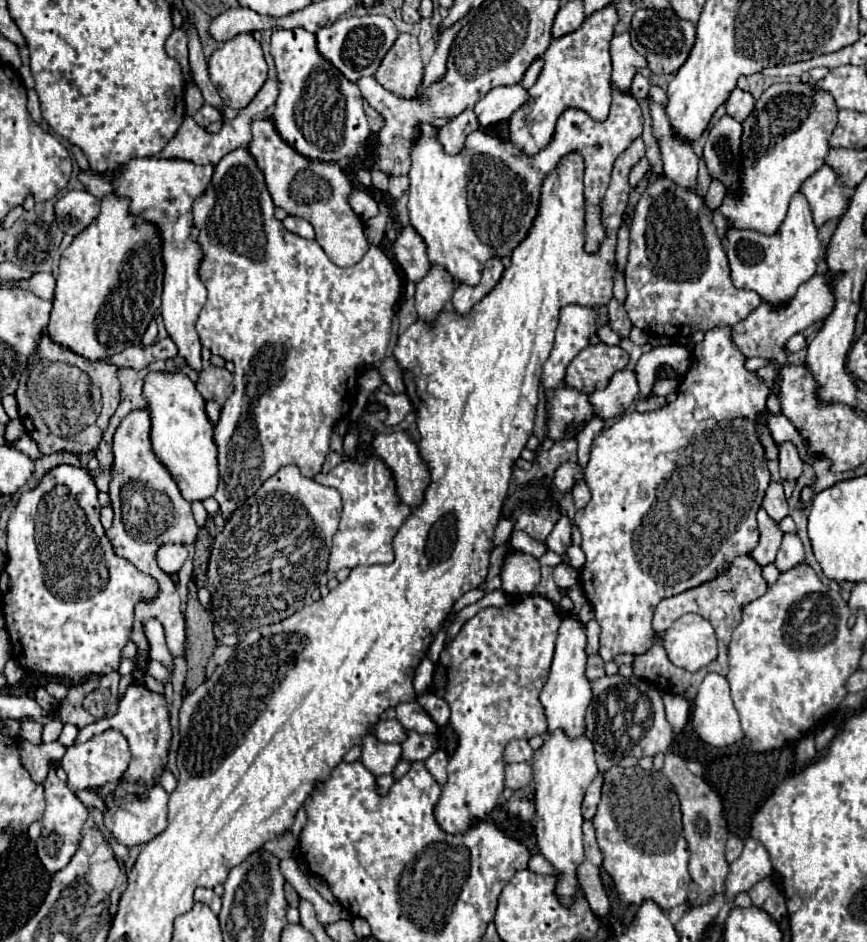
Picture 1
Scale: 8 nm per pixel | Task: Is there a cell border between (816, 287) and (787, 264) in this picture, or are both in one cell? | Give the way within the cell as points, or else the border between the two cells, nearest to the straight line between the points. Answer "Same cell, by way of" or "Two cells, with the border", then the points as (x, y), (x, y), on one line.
Two cells, with the border (762, 301), (767, 302), (774, 309), (787, 306), (795, 297), (799, 286), (807, 283), (815, 274), (818, 274)

